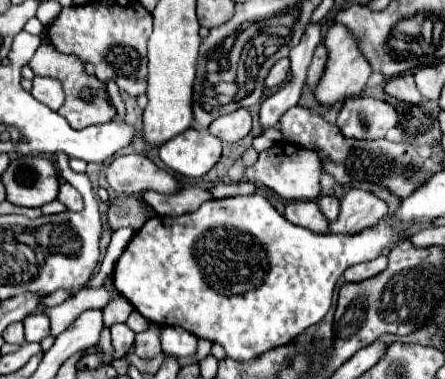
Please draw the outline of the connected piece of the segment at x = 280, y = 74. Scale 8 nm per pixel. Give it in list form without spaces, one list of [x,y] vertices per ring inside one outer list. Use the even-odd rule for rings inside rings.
[[[283,58],[283,60],[279,60],[279,62],[271,68],[271,72],[269,72],[265,84],[267,84],[269,88],[279,86],[279,84],[283,84],[283,82],[287,80],[289,72],[291,72],[291,60],[289,60],[289,58]]]

